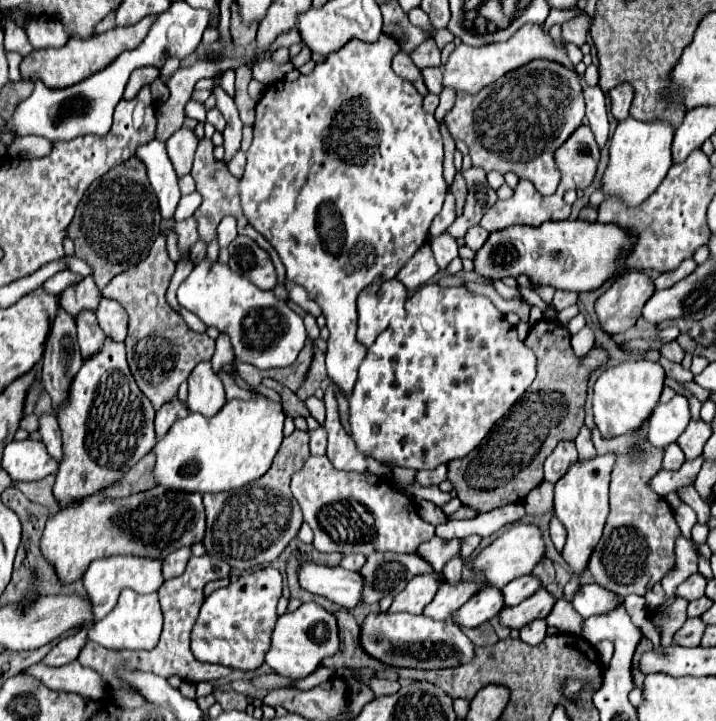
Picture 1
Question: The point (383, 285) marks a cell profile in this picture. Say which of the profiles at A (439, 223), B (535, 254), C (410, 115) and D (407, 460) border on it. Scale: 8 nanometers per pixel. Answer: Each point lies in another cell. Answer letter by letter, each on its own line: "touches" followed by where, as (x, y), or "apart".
A: apart
B: apart
C: touches (356, 307)
D: touches (390, 322)

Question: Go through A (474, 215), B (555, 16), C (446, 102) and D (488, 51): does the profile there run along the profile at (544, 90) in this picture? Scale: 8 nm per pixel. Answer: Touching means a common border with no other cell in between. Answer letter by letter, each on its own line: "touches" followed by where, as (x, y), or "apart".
A: touches (480, 167)
B: apart
C: touches (450, 108)
D: touches (516, 68)

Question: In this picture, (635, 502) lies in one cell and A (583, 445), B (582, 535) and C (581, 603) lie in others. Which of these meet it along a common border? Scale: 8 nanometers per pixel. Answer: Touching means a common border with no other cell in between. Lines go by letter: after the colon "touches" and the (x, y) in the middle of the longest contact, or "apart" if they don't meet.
A: touches (592, 443)
B: touches (608, 501)
C: touches (608, 589)

